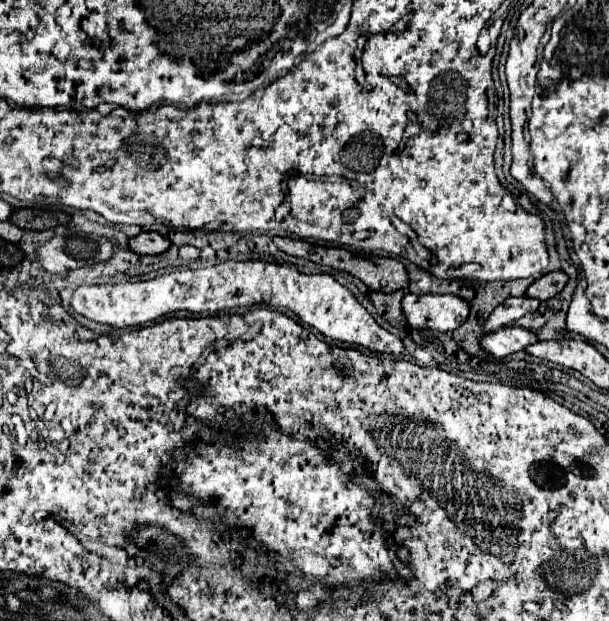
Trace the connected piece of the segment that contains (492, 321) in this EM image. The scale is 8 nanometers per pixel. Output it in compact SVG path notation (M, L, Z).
M519 296L519 298L507 298L501 306L497 306L497 310L493 310L493 314L485 320L483 330L485 332L495 332L511 322L517 322L521 316L525 316L527 312L537 310L541 302L535 298L527 298L527 296Z

